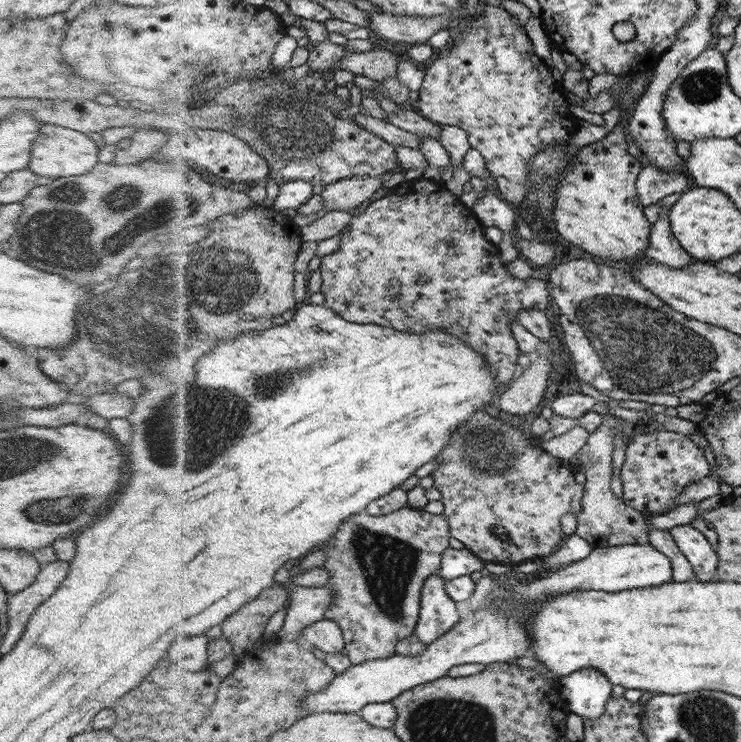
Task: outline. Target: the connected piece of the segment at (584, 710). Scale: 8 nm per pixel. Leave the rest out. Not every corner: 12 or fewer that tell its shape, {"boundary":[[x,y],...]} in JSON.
{"boundary":[[598,670],[559,678],[572,712],[602,716],[613,684]]}

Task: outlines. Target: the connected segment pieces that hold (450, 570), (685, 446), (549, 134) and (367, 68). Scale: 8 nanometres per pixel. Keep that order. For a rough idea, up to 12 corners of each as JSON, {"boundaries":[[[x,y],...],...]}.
{"boundaries":[[[447,548],[438,573],[447,581],[475,570],[483,562],[468,549]],[[637,432],[626,447],[623,500],[663,512],[710,474],[690,436]],[[518,20],[455,28],[415,107],[465,130],[500,198],[577,118]],[[378,49],[348,52],[339,68],[374,81],[399,76],[402,58]]]}

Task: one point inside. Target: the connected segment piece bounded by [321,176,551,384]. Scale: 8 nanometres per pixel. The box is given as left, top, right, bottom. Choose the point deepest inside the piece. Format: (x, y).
(412, 260)

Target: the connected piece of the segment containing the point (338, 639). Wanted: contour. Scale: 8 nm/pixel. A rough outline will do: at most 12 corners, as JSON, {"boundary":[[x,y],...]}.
{"boundary":[[326,618],[301,637],[327,654],[347,651],[344,629]]}

